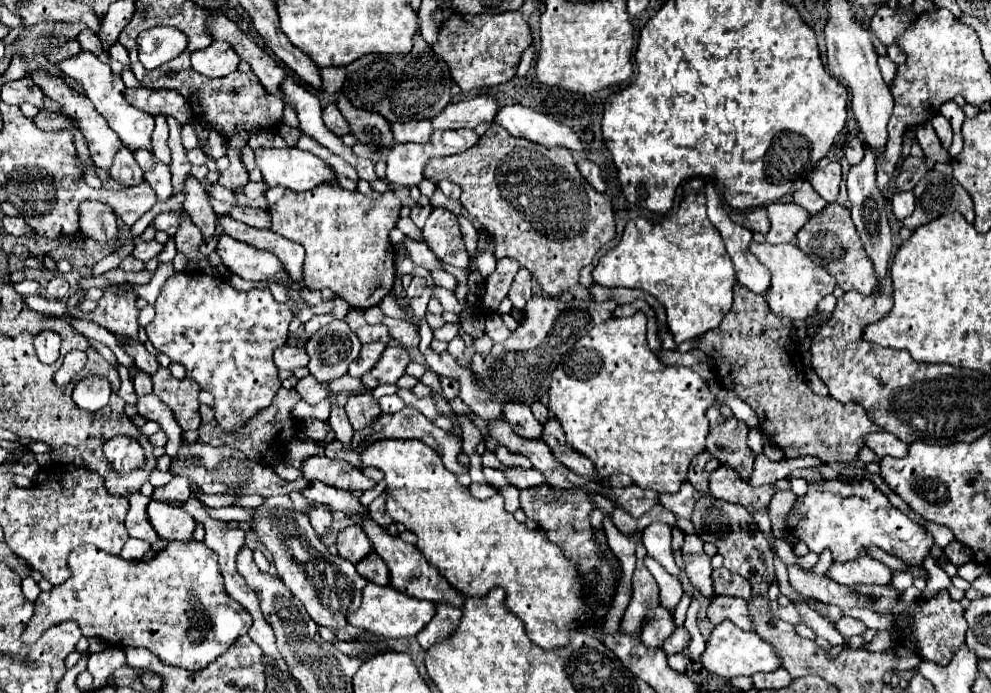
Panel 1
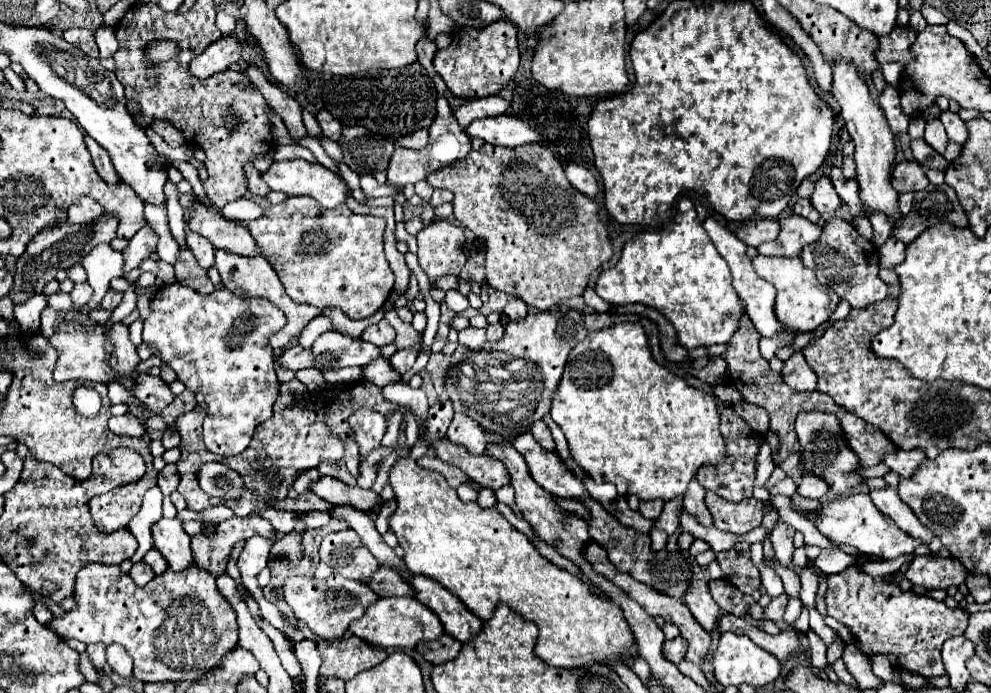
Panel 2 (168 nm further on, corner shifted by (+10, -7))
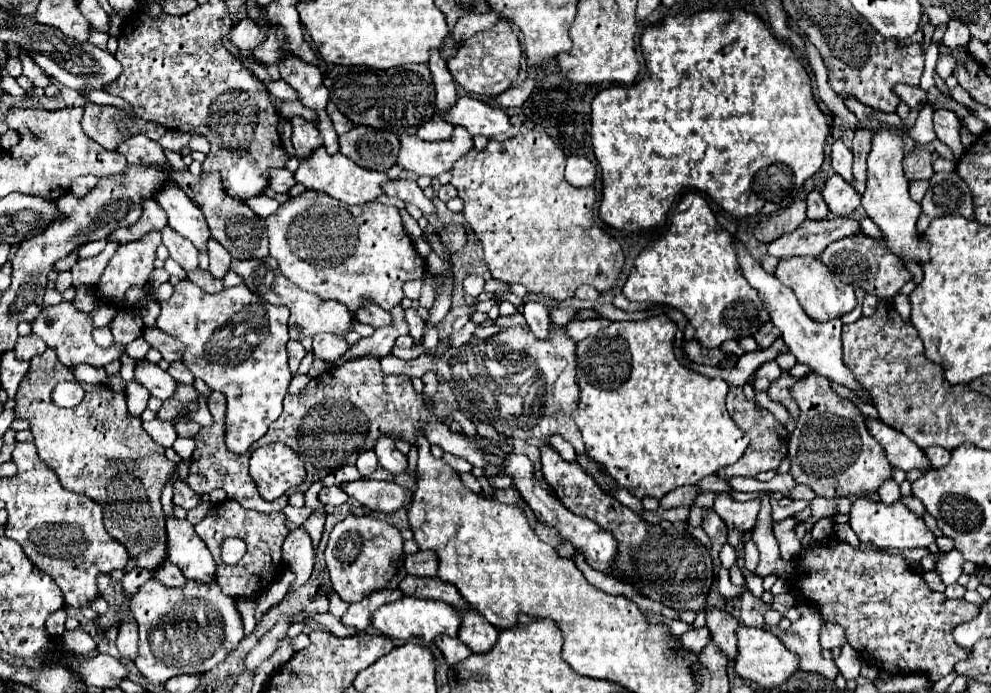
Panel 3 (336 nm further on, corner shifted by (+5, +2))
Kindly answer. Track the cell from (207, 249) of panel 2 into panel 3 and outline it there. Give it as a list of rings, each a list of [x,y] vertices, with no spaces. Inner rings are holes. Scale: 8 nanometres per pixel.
[[[209,241],[207,253],[209,253],[209,261],[211,261],[211,267],[209,267],[211,275],[215,279],[223,279],[227,275],[227,271],[229,271],[229,265],[231,265],[233,257],[217,241]]]

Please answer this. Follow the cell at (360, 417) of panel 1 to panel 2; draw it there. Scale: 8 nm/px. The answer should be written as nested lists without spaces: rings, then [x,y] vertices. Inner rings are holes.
[[[360,408],[350,416],[348,422],[362,456],[368,456],[374,448],[380,446],[380,440],[386,432],[386,418],[382,414],[368,408]]]

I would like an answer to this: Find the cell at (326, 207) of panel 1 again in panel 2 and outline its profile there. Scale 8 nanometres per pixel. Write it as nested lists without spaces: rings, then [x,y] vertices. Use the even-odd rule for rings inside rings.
[[[310,196],[288,197],[282,203],[270,206],[260,218],[248,224],[250,234],[262,248],[262,256],[266,256],[270,264],[276,268],[286,288],[286,294],[294,302],[312,304],[318,308],[336,306],[352,320],[368,318],[374,312],[378,312],[392,292],[394,274],[388,266],[382,248],[384,228],[386,228],[384,218],[354,214],[352,210],[348,210],[346,204],[344,208],[334,208],[334,210],[318,208],[316,200],[312,200]]]

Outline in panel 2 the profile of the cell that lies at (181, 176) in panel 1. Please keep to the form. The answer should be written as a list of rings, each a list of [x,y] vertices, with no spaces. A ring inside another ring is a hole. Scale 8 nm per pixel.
[[[180,246],[180,260],[176,260],[174,264],[174,272],[176,272],[176,280],[182,286],[188,286],[200,294],[214,292],[214,284],[210,282],[206,270],[200,268],[188,246]]]

